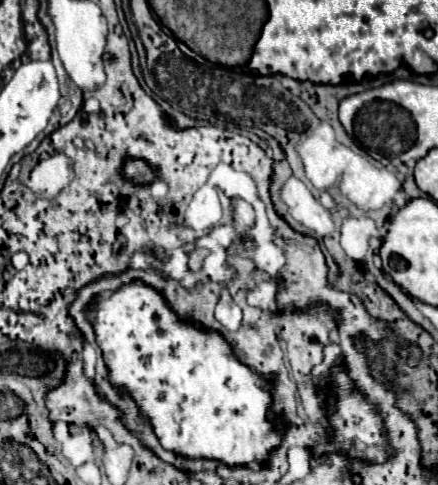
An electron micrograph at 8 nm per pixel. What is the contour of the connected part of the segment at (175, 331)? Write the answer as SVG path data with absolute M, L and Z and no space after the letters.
M143 283L125 285L109 299L97 299L93 311L97 315L93 323L97 343L103 349L111 383L129 391L141 413L151 421L165 449L185 457L219 459L231 467L267 461L269 451L279 443L277 431L265 421L265 413L271 405L271 395L265 387L267 377L259 377L249 367L241 365L219 333L201 331L191 323L179 323L161 295Z

